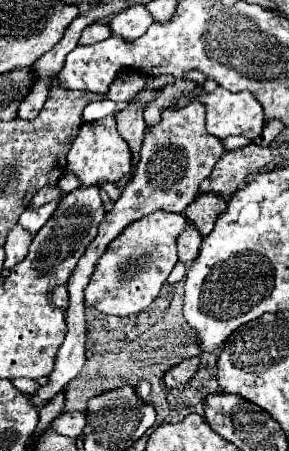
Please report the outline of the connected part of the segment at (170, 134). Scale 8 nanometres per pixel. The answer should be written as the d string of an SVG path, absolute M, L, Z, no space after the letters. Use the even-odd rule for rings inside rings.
M196 96L186 106L178 108L178 110L166 108L162 112L160 122L154 124L154 126L148 126L144 142L142 142L142 150L140 150L140 162L136 164L130 182L124 186L124 192L116 200L114 208L110 212L106 212L104 220L100 222L98 236L90 242L90 246L86 248L84 256L80 258L74 274L68 280L68 292L70 292L70 306L66 310L68 334L66 334L66 338L64 338L64 342L62 342L62 346L58 350L56 366L54 366L52 374L48 376L48 384L40 386L40 390L36 392L36 398L30 396L30 400L36 406L46 404L54 394L64 390L66 384L80 374L80 370L82 370L82 366L86 362L86 356L84 356L84 352L86 352L84 350L84 342L86 342L84 288L90 282L90 276L92 276L92 272L96 268L96 262L104 254L106 246L114 238L118 238L128 224L136 222L138 218L142 218L146 214L152 214L156 210L184 212L184 208L198 196L202 180L210 176L214 164L224 154L222 142L206 132L204 114L206 114L206 106L202 106L202 102L198 102L198 96Z

